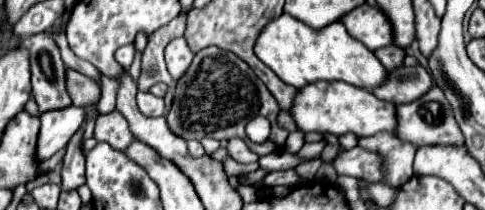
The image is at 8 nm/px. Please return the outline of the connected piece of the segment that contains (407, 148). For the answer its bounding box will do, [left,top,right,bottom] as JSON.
[359,133,417,187]

